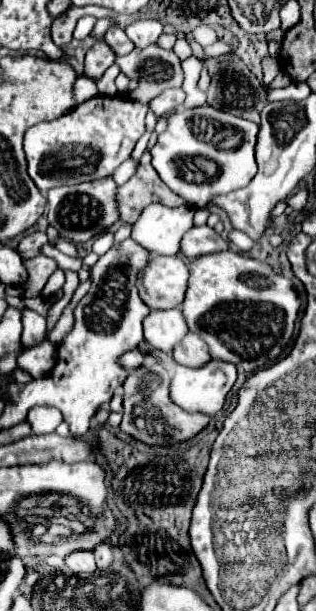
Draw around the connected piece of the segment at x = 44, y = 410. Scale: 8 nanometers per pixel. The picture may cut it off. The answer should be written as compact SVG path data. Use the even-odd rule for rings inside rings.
M35 406L29 410L27 421L34 434L50 434L59 427L59 423L63 421L63 415L55 407Z

